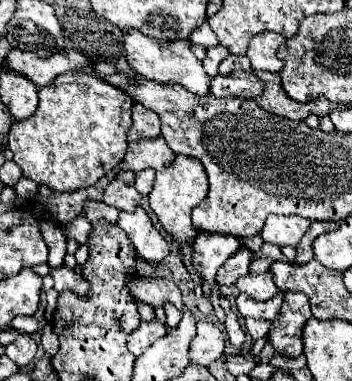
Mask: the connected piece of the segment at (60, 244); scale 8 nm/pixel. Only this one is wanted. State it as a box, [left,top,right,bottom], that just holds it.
[40,220,66,268]

